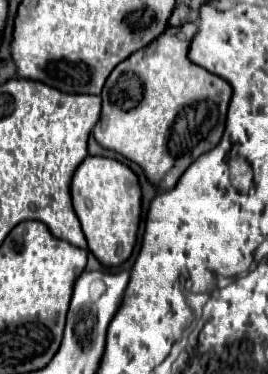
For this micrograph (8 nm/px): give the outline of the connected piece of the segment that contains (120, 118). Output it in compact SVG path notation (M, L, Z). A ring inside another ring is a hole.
M195 24L167 28L163 36L159 36L159 40L151 42L143 50L137 50L135 54L125 58L119 66L115 66L101 92L103 110L101 110L101 120L93 130L95 140L103 148L117 152L131 162L137 162L143 168L149 182L161 190L175 188L183 172L203 152L209 152L219 144L225 130L227 106L233 94L231 86L223 78L207 72L205 68L189 60L189 46L195 34L197 34Z

